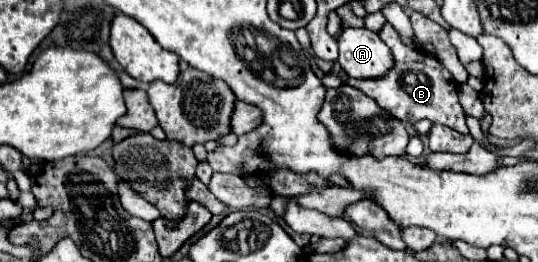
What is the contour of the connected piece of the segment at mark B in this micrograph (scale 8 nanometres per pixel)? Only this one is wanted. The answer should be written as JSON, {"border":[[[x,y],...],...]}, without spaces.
{"border":[[[386,23],[386,27],[380,31],[380,39],[394,53],[394,61],[396,61],[394,69],[380,79],[348,79],[348,83],[354,89],[364,91],[384,111],[388,111],[390,115],[394,115],[396,119],[400,119],[404,123],[430,119],[434,125],[446,125],[462,135],[468,135],[464,109],[458,101],[458,87],[456,87],[456,81],[450,75],[450,71],[444,65],[426,65],[424,59],[428,55],[422,55],[416,49],[406,47],[390,23]]]}

